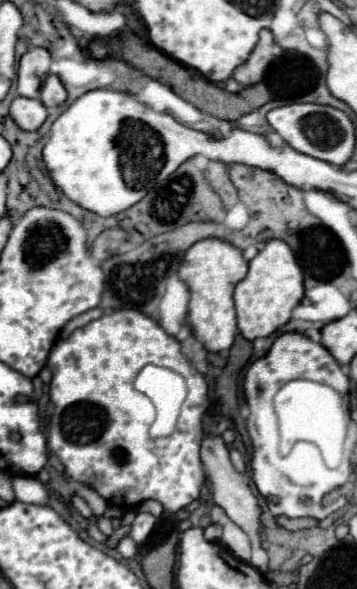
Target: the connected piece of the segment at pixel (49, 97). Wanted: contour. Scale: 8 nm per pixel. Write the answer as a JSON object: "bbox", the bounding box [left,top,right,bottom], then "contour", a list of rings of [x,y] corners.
{"bbox":[41,75,67,107],"contour":[[[49,75],[41,87],[41,101],[45,107],[57,107],[67,99],[67,91],[57,75]]]}

